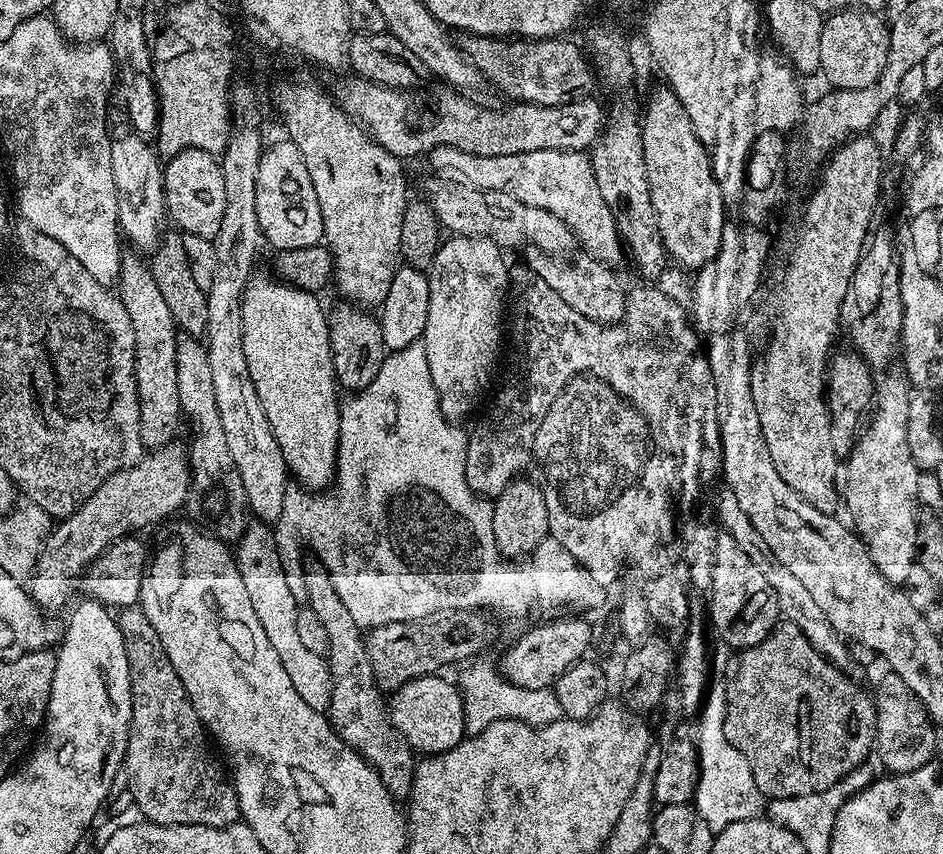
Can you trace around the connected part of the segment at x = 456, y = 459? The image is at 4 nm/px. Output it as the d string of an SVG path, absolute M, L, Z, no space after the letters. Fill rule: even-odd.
M417 342L406 346L397 352L388 352L384 357L378 374L374 374L374 382L368 388L361 388L359 392L349 395L340 405L340 425L338 426L338 446L336 447L336 478L327 490L309 491L292 482L285 487L282 498L282 514L274 525L274 535L280 561L286 574L286 582L290 585L290 594L294 594L297 602L304 600L305 565L300 565L300 540L308 543L308 548L317 556L319 567L327 572L330 582L334 582L334 590L338 590L338 598L342 598L346 610L350 610L354 622L362 630L371 630L403 620L421 620L435 612L456 612L459 608L478 608L493 610L500 608L516 592L516 612L524 616L536 607L548 612L551 608L560 608L563 604L581 604L584 608L596 608L604 600L605 589L594 578L586 574L583 567L576 563L567 550L557 540L546 538L531 553L530 558L519 561L516 572L511 568L509 561L501 557L496 548L496 539L492 529L492 510L487 499L481 498L472 491L466 478L466 454L468 437L465 429L460 429L455 423L445 420L440 412L438 394L434 390L434 382L430 378L430 366L426 366L426 350L423 343Z

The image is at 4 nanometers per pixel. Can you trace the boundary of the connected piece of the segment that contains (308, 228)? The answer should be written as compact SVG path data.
M287 138L277 144L269 143L258 162L258 188L256 210L260 235L273 244L276 250L298 250L302 246L314 246L324 239L322 214L318 210L318 194L314 194L314 182L306 174L306 162L298 154L298 146Z

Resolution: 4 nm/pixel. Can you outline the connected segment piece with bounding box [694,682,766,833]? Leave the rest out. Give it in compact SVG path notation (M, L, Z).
M716 682L709 687L695 720L694 743L700 758L700 778L694 797L698 814L706 818L706 826L710 826L713 833L721 832L726 826L734 826L734 822L761 819L766 812L766 797L758 790L754 774L750 774L750 762L746 762L746 758L742 758L742 754L734 750L726 738L726 694L723 683Z

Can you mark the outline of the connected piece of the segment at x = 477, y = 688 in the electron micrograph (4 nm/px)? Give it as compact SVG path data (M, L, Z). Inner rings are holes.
M473 663L473 668L465 667L458 679L460 694L464 698L464 731L469 736L476 736L486 726L499 720L521 720L533 726L549 724L564 716L562 706L558 706L558 698L552 688L542 690L526 690L513 688L509 680L504 679L495 667L488 664Z

